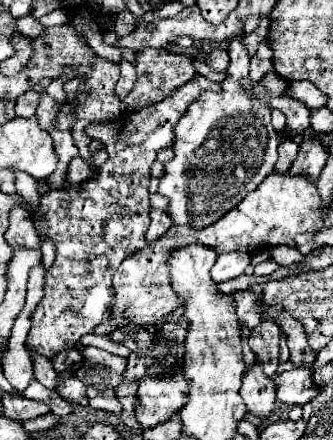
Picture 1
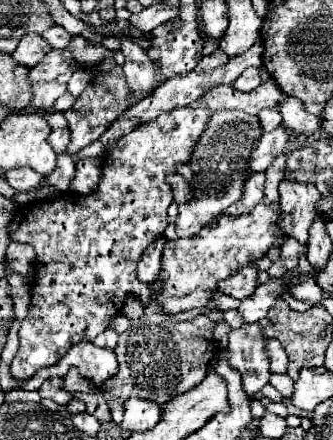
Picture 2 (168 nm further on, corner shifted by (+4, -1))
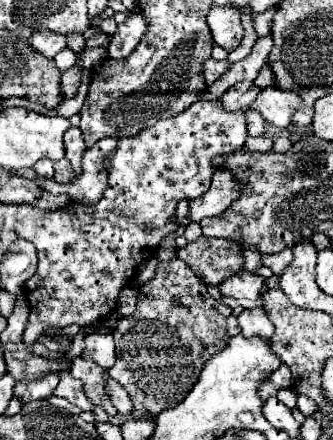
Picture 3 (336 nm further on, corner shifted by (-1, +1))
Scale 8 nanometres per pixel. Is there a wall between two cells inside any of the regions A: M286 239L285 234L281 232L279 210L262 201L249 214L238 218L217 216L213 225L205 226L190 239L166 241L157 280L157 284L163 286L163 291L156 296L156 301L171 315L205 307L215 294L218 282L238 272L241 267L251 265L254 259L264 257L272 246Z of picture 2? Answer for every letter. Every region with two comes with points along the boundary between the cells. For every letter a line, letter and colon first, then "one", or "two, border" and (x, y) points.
A: one

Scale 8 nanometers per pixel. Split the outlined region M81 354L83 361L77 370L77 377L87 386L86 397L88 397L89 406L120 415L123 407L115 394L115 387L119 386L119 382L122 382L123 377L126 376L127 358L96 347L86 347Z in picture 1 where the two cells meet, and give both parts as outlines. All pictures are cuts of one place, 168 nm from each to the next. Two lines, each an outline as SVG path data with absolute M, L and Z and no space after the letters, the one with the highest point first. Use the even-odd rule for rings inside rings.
M86 347L77 377L87 387L115 389L126 376L127 358L96 347Z
M93 386L87 387L86 397L88 397L89 406L98 410L105 410L120 415L123 411L120 399L115 394L115 389L98 389Z

